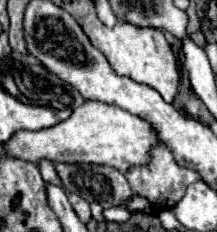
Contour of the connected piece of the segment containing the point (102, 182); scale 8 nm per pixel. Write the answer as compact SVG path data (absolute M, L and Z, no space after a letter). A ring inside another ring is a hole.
M56 164L64 190L98 202L104 210L122 206L132 198L132 190L122 172L98 164Z

